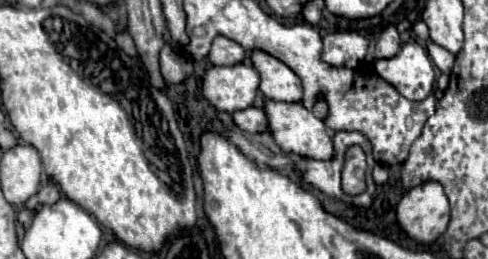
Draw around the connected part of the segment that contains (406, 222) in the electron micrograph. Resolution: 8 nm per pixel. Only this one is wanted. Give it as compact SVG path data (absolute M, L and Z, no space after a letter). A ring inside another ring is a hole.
M428 180L416 188L412 188L408 194L402 196L396 208L398 224L402 230L416 242L434 242L440 234L444 234L448 222L450 222L450 204L444 194L444 188L440 182Z

